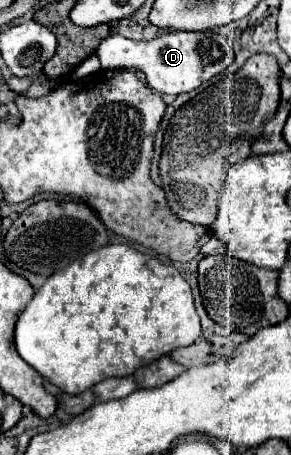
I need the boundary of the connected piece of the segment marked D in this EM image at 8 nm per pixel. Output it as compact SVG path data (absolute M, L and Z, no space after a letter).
M166 32L154 40L138 42L112 34L104 38L96 50L104 70L142 70L148 86L160 94L182 94L198 88L202 82L220 74L234 60L232 44L218 32Z

